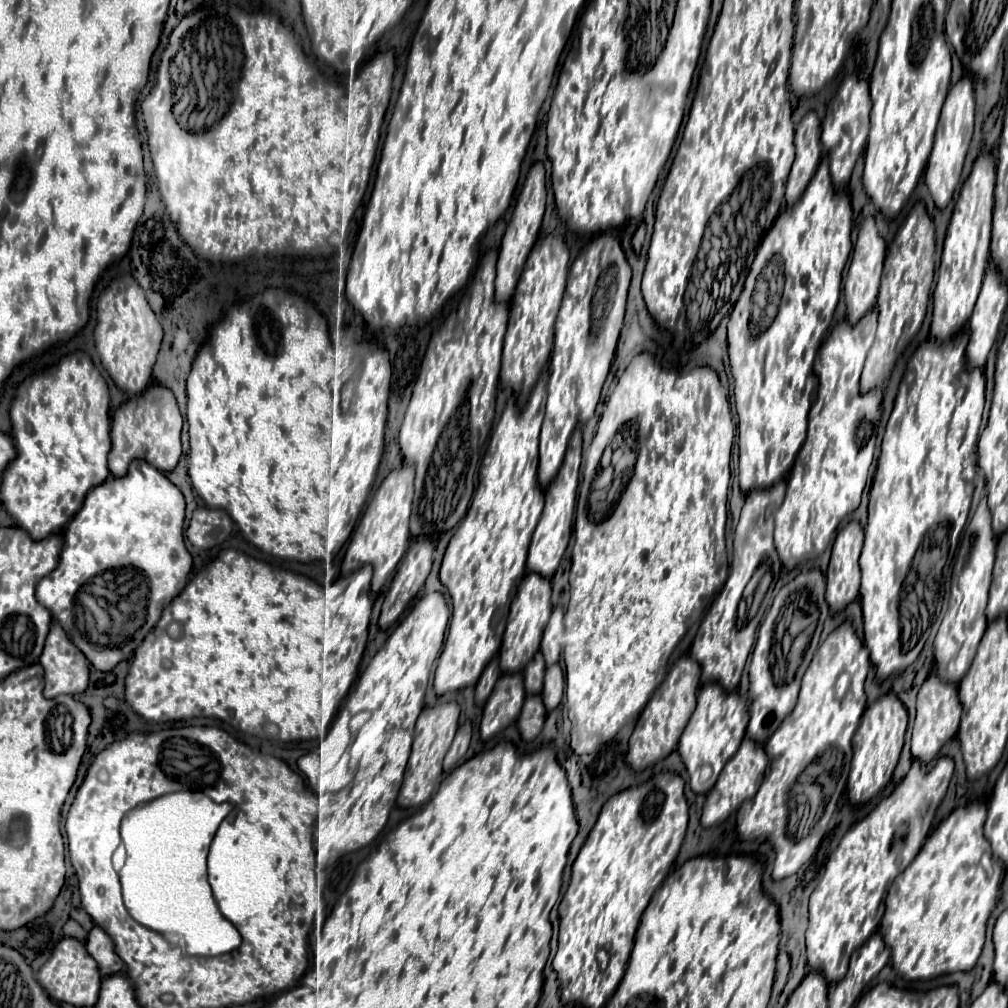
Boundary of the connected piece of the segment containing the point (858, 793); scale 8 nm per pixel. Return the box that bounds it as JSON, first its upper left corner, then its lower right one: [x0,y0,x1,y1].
[848,693,908,803]

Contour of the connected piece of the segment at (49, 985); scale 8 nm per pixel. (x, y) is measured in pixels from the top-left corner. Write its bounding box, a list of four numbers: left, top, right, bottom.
[36,937,102,1007]

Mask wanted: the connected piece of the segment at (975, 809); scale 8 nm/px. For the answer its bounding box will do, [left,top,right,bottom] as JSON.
[880,801,1004,979]

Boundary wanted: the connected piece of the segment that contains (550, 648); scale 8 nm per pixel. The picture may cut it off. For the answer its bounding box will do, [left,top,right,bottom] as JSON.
[540,605,564,665]

